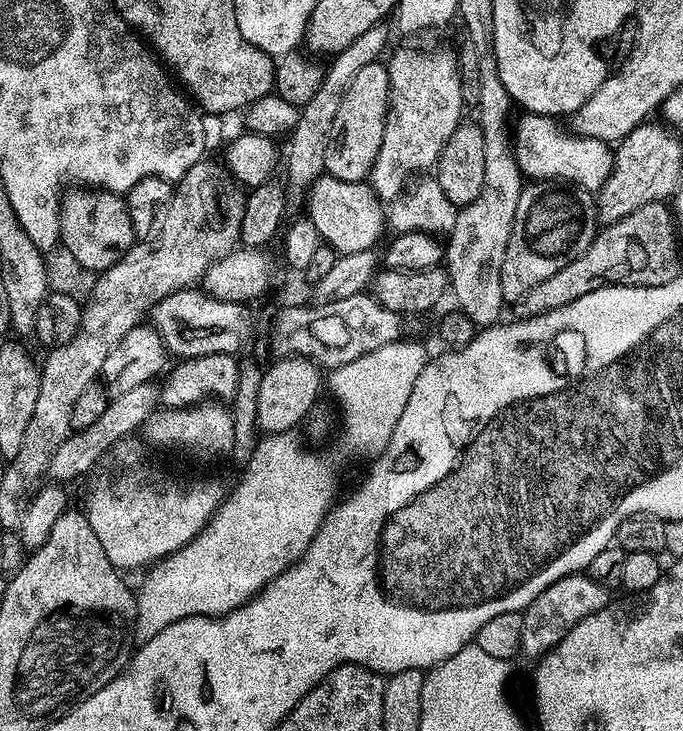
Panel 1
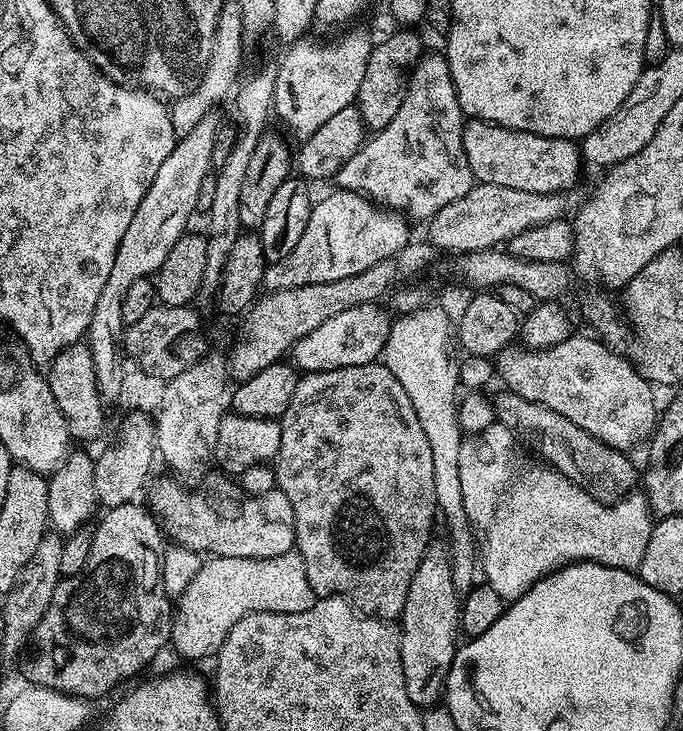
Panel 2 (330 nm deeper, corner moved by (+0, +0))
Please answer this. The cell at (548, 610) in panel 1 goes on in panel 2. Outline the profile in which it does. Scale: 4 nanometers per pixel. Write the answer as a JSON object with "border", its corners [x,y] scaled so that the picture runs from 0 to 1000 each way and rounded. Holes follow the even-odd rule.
{"border":[[[725,577],[712,583],[709,588],[697,595],[681,595],[673,603],[673,614],[671,616],[671,654],[676,659],[676,692],[682,692],[682,709],[688,709],[693,728],[706,740],[700,750],[700,777],[712,798],[723,807],[729,807],[729,813],[738,822],[748,824],[764,813],[770,813],[770,807],[780,804],[795,788],[805,788],[816,777],[827,777],[832,772],[859,769],[893,774],[895,777],[936,778],[940,758],[946,758],[946,741],[952,741],[952,731],[958,715],[958,707],[949,694],[947,677],[941,672],[927,670],[918,679],[900,687],[878,684],[845,658],[826,651],[801,633],[789,632],[791,635],[783,635],[782,631],[772,629],[755,614],[750,596],[753,598],[751,587],[735,579]]]}

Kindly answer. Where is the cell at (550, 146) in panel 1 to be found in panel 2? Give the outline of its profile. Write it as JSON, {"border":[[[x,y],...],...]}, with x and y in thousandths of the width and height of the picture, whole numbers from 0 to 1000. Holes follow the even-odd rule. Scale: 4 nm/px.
{"border":[[[687,163],[679,171],[676,194],[682,216],[688,222],[693,242],[701,250],[744,254],[751,260],[775,261],[780,265],[830,264],[830,257],[843,252],[852,231],[852,208],[842,192],[824,192],[820,186],[789,186],[780,181],[754,181],[750,175],[717,172],[712,164]]]}

